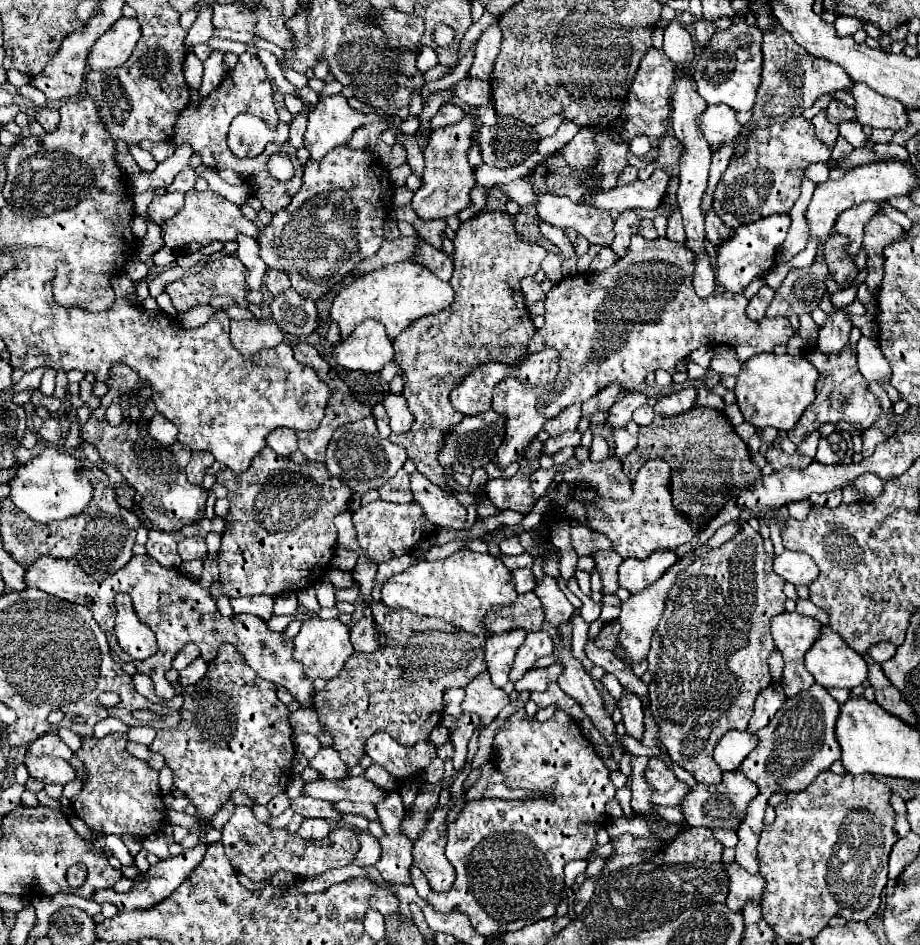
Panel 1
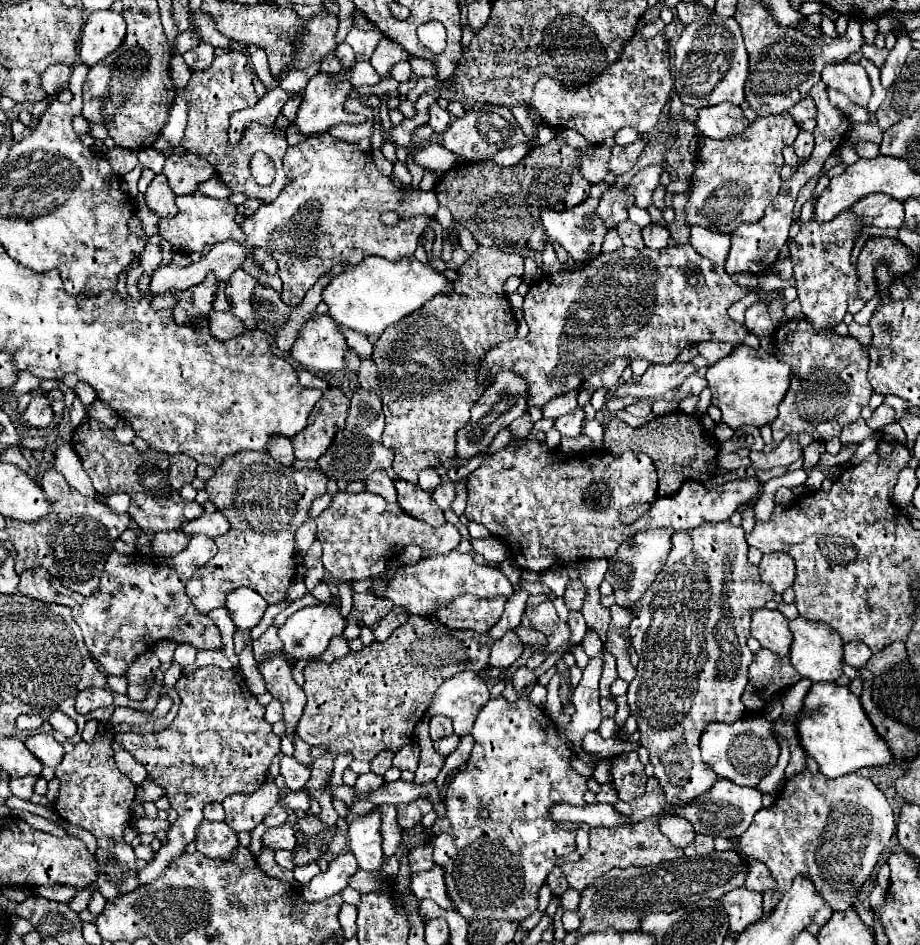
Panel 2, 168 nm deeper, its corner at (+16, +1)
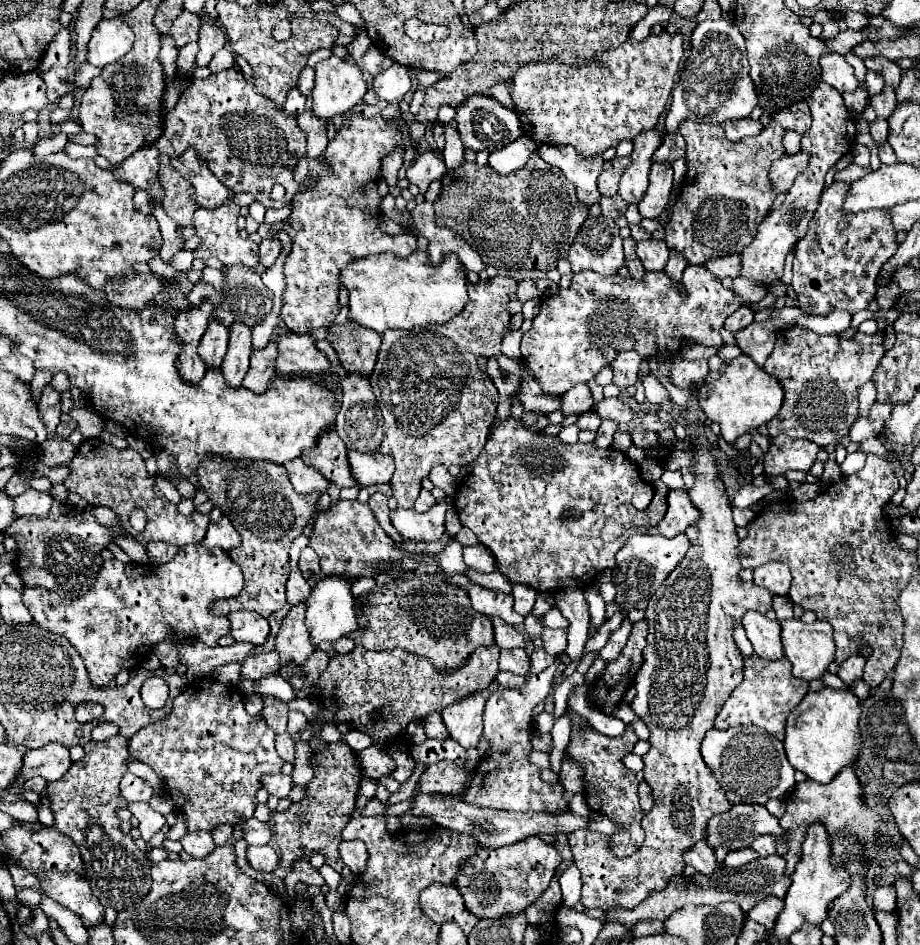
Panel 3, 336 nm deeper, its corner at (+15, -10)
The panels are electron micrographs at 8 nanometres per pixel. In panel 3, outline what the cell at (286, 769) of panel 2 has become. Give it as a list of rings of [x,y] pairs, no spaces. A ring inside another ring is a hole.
[[[277,773],[277,775],[265,775],[263,779],[263,787],[271,793],[271,795],[277,795],[279,799],[283,797],[289,797],[291,789],[293,789],[293,781],[291,781],[291,775],[285,775],[285,773]]]

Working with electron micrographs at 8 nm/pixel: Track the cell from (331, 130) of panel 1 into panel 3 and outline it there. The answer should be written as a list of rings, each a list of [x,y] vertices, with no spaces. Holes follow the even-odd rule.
[[[331,57],[321,61],[315,71],[315,89],[311,93],[313,113],[323,121],[347,113],[367,91],[359,67],[345,59]]]

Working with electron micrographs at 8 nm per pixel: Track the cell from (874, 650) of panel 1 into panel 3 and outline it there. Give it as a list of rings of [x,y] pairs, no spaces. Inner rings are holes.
[[[851,655],[845,663],[841,663],[837,675],[851,685],[855,679],[859,679],[863,675],[863,667],[865,667],[865,657],[863,655]]]

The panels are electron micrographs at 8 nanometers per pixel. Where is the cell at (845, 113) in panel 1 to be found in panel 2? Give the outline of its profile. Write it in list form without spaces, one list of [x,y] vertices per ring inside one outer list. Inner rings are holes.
[[[806,96],[804,100],[800,100],[794,108],[790,108],[790,112],[788,114],[792,114],[794,116],[794,120],[796,120],[796,124],[802,124],[804,120],[808,120],[808,118],[816,118],[816,108],[814,108],[814,104],[812,104],[812,100],[810,100],[810,96]]]

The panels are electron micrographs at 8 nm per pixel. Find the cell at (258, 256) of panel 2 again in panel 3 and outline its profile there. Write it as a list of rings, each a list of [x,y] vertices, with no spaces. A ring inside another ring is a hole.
[[[263,239],[261,241],[261,251],[259,251],[259,263],[265,267],[265,269],[271,269],[281,253],[281,245],[277,241],[271,241],[271,239]]]

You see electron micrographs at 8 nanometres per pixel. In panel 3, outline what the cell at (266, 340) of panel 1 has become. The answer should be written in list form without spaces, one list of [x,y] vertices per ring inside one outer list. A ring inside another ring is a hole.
[[[211,319],[209,327],[199,343],[201,359],[209,367],[219,367],[227,353],[227,343],[229,343],[229,329],[219,319]]]

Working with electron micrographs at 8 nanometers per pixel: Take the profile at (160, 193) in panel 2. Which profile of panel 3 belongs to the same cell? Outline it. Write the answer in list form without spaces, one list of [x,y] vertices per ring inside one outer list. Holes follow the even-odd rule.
[[[161,167],[159,169],[159,183],[163,187],[163,209],[179,227],[191,227],[193,213],[197,203],[191,199],[189,183],[173,169]]]

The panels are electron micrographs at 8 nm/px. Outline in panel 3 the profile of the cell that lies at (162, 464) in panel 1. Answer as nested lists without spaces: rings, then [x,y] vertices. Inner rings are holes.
[[[85,439],[77,447],[75,459],[69,463],[71,475],[65,479],[65,487],[83,499],[87,499],[91,505],[103,505],[109,507],[125,527],[125,531],[135,537],[141,545],[147,545],[151,541],[163,541],[175,547],[183,547],[189,543],[199,543],[205,537],[209,517],[191,513],[181,515],[177,511],[177,505],[173,505],[165,495],[157,489],[155,477],[147,473],[143,457],[133,449],[117,449],[111,443],[105,443],[101,439]],[[141,509],[147,515],[147,527],[145,531],[135,533],[135,529],[129,525],[129,515]]]

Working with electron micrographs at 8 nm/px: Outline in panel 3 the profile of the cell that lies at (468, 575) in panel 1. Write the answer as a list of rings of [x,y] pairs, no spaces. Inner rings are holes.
[[[455,573],[455,575],[447,577],[445,581],[449,585],[463,589],[469,595],[475,611],[479,611],[487,617],[499,617],[499,619],[507,621],[509,625],[521,625],[523,623],[523,617],[515,615],[515,611],[513,611],[513,595],[505,595],[501,591],[481,587],[479,583],[467,579],[463,573]]]

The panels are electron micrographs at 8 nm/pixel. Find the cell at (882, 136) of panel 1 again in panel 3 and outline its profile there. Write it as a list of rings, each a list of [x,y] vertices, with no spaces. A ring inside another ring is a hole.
[[[889,143],[879,145],[879,159],[881,159],[881,163],[885,163],[885,165],[893,165],[893,163],[897,163],[897,157],[895,157],[893,147],[891,147]]]

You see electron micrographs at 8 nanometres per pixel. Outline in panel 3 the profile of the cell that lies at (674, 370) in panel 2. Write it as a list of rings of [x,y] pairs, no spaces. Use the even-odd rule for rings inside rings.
[[[697,359],[697,361],[675,361],[673,363],[673,369],[669,373],[669,381],[675,385],[675,387],[681,387],[681,389],[687,389],[691,385],[699,385],[709,373],[709,367],[707,367],[707,361],[705,359]]]

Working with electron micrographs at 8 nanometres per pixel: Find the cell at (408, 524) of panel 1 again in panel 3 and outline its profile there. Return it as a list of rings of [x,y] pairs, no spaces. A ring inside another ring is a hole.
[[[337,501],[329,511],[319,515],[315,519],[313,533],[309,537],[309,545],[315,549],[315,553],[321,559],[321,571],[327,577],[347,577],[347,579],[359,579],[359,577],[377,577],[377,563],[391,561],[391,559],[405,559],[413,557],[417,561],[417,575],[435,575],[441,573],[441,565],[437,563],[435,553],[411,553],[403,549],[403,541],[391,539],[381,525],[377,523],[373,511],[369,505],[363,505],[359,501]]]

